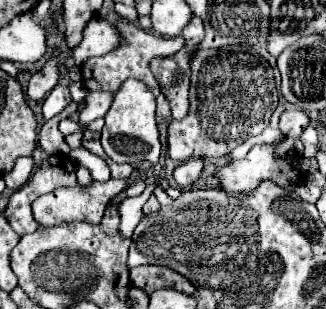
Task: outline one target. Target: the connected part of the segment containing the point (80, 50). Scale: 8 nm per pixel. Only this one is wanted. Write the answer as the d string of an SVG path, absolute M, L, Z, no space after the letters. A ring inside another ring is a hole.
M96 16L92 22L86 24L84 38L74 48L72 56L76 60L76 66L80 66L90 56L104 56L104 54L112 52L114 48L118 48L122 42L124 42L124 38L122 38L120 30L116 28L116 24Z

